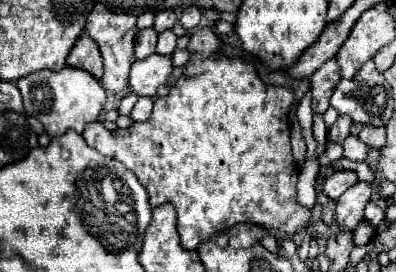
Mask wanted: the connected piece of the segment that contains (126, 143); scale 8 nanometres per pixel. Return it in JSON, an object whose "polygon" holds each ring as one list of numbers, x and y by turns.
{"polygon":[[205,27,205,29,197,29,191,33,191,39,189,39,189,53,191,58,184,67,183,74,179,77,179,81,175,83,175,87,169,91,167,97,159,97,153,105,153,113,151,117,145,122,134,122,131,127,127,129,115,129,115,131,107,131,103,127,103,123,95,121,91,125,85,127,83,131,83,139,87,141,89,147,97,149,99,153,103,153,105,157,111,157,115,161,121,161,129,171,133,171,139,179,139,183,147,189,149,193,149,203,155,207,159,203,171,203,175,209,177,209,177,231,179,231,179,237,181,237,181,247,185,249,195,249,203,239,211,237,213,233,217,231,225,231,229,227,233,227,235,223,257,223,257,225,263,225,267,229,279,229,279,231,285,231,289,235,301,231,303,227,307,227,311,223,311,211,307,207,301,207,297,201,295,201,295,185,297,185,297,165,293,163,291,159,291,141,289,141,289,123,287,123,287,113,291,109,291,103,293,103,293,91,291,89,283,89,283,87,271,87,271,85,265,85,255,69,255,65,251,61,245,61,243,57,227,57,219,53,220,47,223,42,216,36,216,34]]}

